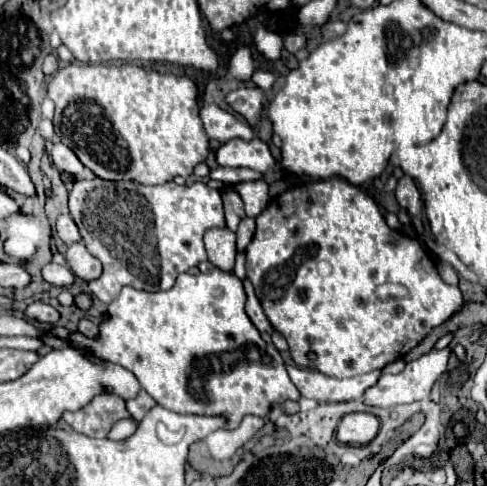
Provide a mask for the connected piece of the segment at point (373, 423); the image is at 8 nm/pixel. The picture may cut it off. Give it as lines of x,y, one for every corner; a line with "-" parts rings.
349,413
341,419
337,441
345,445
367,445
379,431
379,419
371,413

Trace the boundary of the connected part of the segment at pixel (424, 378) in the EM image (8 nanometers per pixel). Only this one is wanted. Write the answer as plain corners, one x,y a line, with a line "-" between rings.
433,349
427,355
407,363
407,367
397,373
397,375
381,375
381,379
377,381
377,387
369,387
369,391
363,393
363,403
371,405
371,407
393,407
399,403
413,403
413,401
421,401
429,395
433,383
437,381
437,377
447,369
447,359
449,359
451,349

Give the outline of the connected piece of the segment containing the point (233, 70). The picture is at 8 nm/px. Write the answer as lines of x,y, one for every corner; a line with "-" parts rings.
241,45
229,59
229,73
241,81
249,81
253,71
255,71
255,65
251,59
249,45

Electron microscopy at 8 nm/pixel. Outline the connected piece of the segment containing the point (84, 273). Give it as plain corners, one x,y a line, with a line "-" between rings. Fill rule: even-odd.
73,243
67,247
67,263
71,267
71,271
81,277
83,281
91,281
97,279
101,275
101,261
97,257
93,257
83,243

